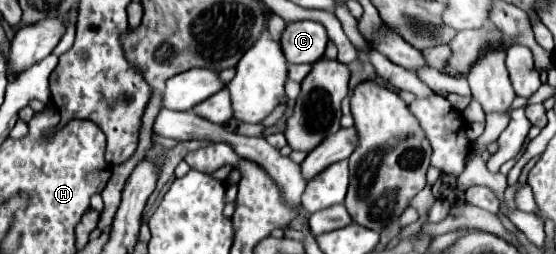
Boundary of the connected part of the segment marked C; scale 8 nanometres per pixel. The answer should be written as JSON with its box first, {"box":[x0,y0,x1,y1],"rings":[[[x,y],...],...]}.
{"box":[280,21,328,63],"rings":[[[292,21],[280,35],[280,47],[288,63],[316,63],[326,49],[328,35],[322,23]]]}

